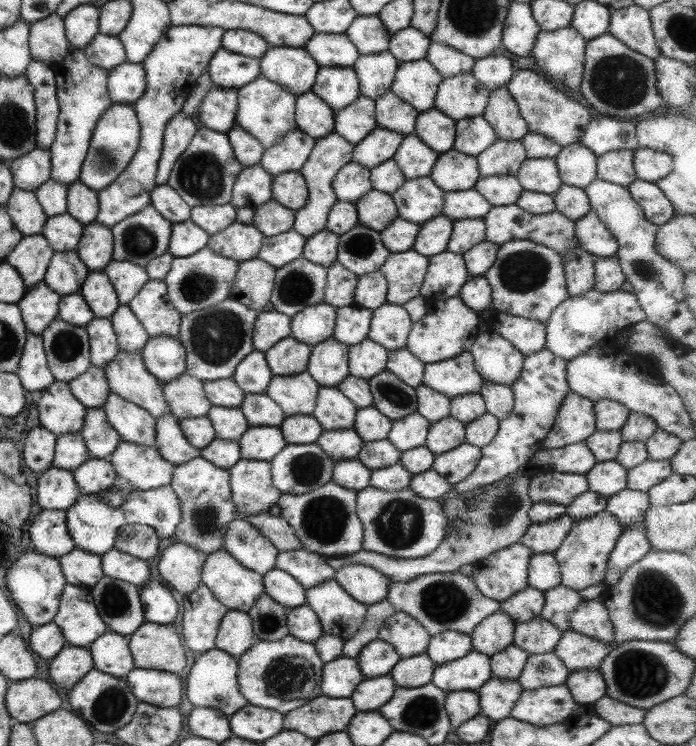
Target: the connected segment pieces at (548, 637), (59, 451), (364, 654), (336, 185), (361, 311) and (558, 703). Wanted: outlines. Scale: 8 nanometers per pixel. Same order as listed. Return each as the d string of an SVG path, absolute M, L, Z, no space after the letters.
M539 615L529 621L514 623L512 644L529 655L553 652L561 631Z
M63 434L56 438L51 466L72 472L88 458L81 434Z
M371 642L359 652L356 663L360 673L367 679L387 675L399 659L389 643Z
M345 164L333 177L331 188L337 201L354 203L371 190L370 170L353 164Z
M355 304L336 308L332 337L347 346L355 345L367 338L372 311Z
M563 685L522 689L510 710L510 716L533 726L549 726L573 715L577 703Z

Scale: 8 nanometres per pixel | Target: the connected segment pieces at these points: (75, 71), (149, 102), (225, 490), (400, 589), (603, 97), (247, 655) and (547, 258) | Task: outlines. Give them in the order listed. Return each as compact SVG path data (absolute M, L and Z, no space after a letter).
M71 49L55 68L55 97L57 97L58 118L55 138L50 146L50 179L62 185L70 185L79 178L85 160L89 141L98 118L111 106L107 92L107 75L93 66L79 49Z
M170 26L143 62L140 62L145 72L145 90L131 104L140 128L137 151L131 157L129 165L109 186L96 191L99 208L94 222L111 228L123 218L150 204L149 193L156 185L154 180L165 125L175 113L181 111L196 83L196 76L207 70L209 59L221 47L223 34L224 29L219 26Z
M200 456L174 466L169 486L179 500L181 517L179 524L175 526L175 542L185 543L206 555L223 548L221 543L227 523L236 518L228 480L228 469L213 466L212 462Z
M457 571L423 574L409 582L389 580L385 599L393 605L396 611L403 611L413 617L431 637L446 630L470 635L481 619L495 613L500 608L499 601L483 596L477 590L471 577L467 578Z
M608 33L586 41L579 92L597 112L612 118L655 114L655 110L663 105L656 87L654 61L629 49Z
M287 634L276 641L255 640L252 646L237 658L238 691L247 704L286 712L303 706L312 698L321 696L322 662L311 643L303 642Z
M511 240L499 245L493 264L485 271L491 289L494 313L505 313L545 323L553 309L567 299L563 258L549 247L529 240Z

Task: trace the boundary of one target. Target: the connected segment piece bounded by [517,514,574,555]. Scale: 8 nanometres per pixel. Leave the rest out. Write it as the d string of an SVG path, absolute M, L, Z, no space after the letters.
M563 514L553 521L527 526L524 535L517 542L531 550L531 554L552 554L563 542L574 521Z

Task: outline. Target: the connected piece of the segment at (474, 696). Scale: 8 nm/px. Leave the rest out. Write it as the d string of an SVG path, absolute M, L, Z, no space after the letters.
M454 690L446 693L444 708L451 720L451 726L457 728L465 720L480 714L478 694L472 690Z

